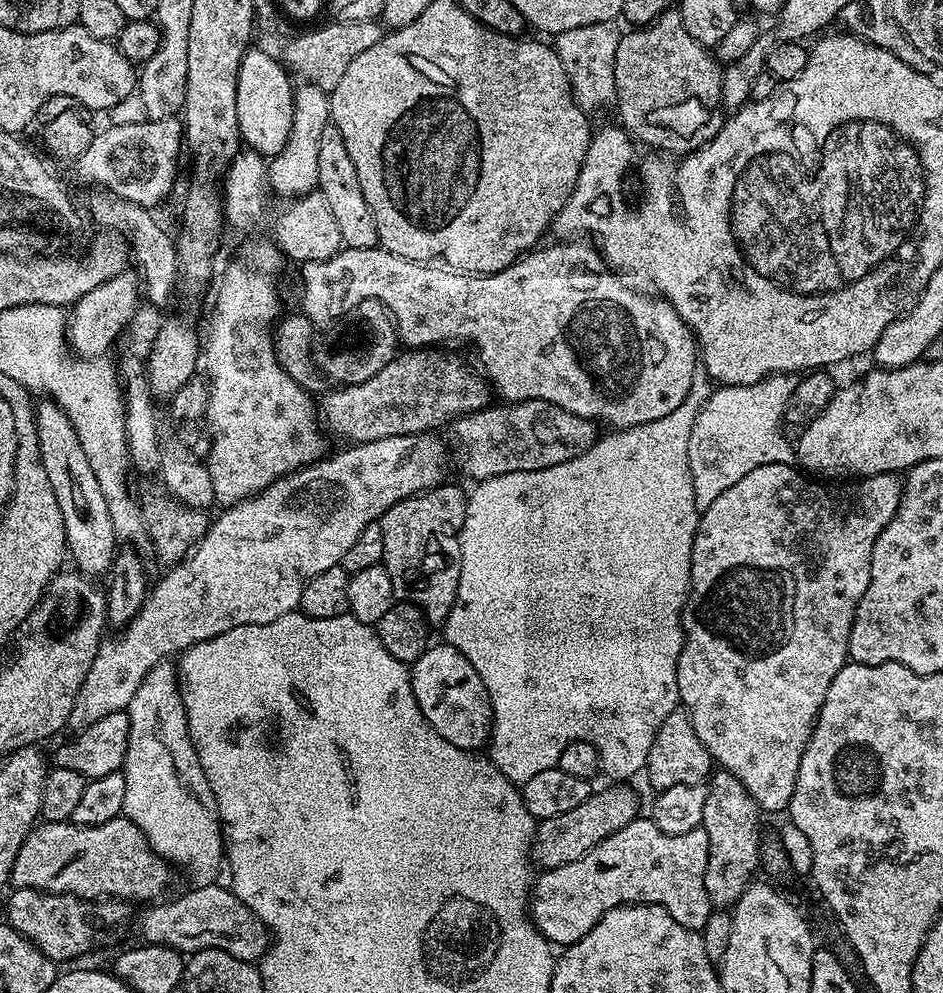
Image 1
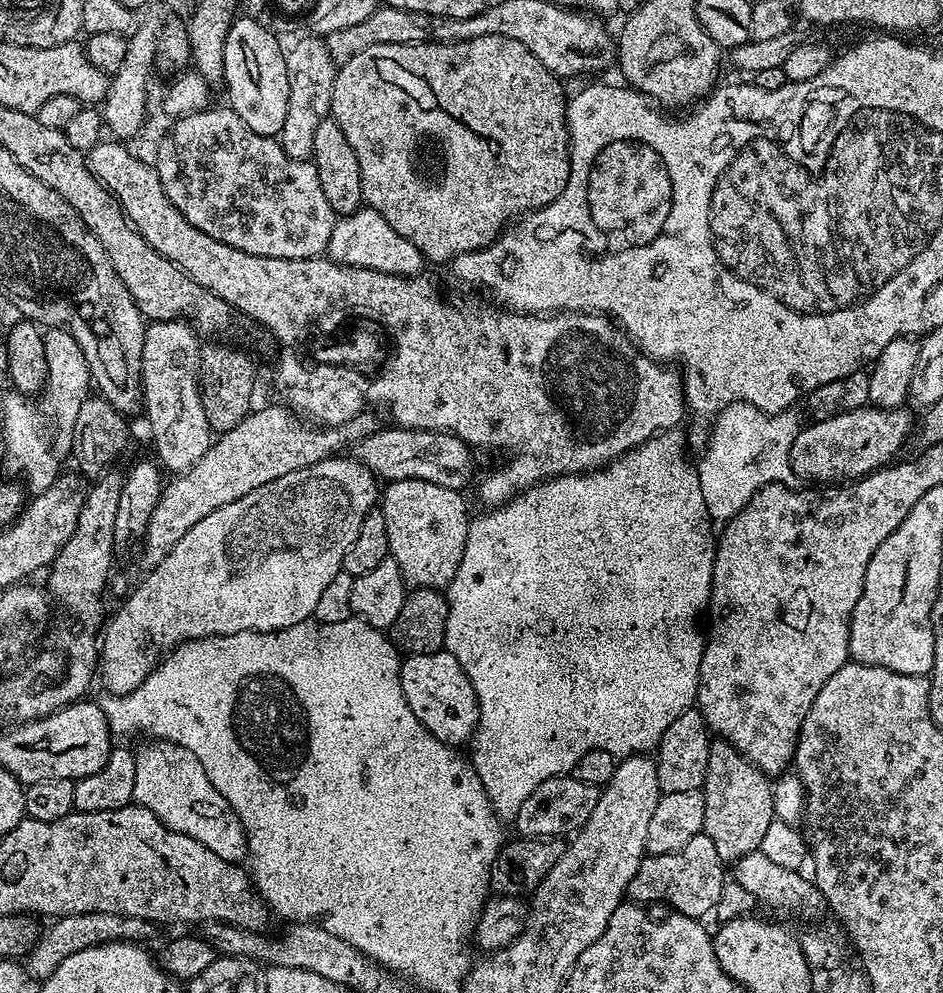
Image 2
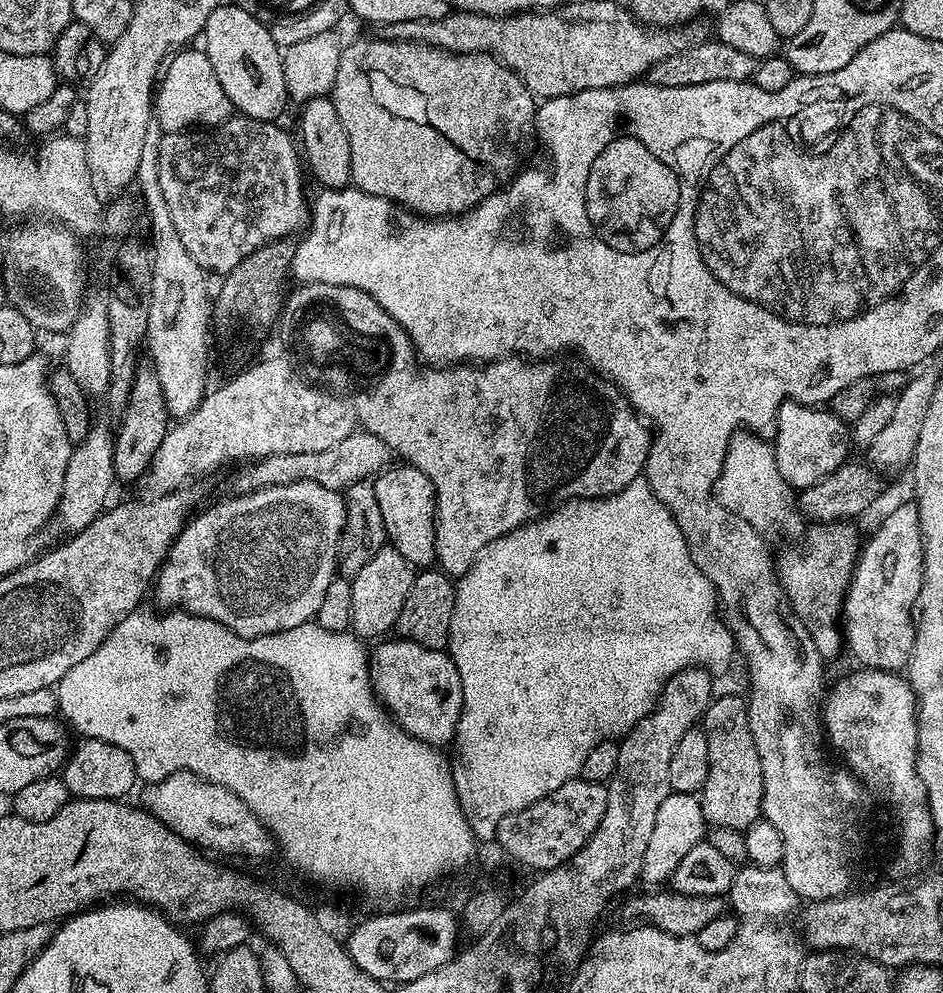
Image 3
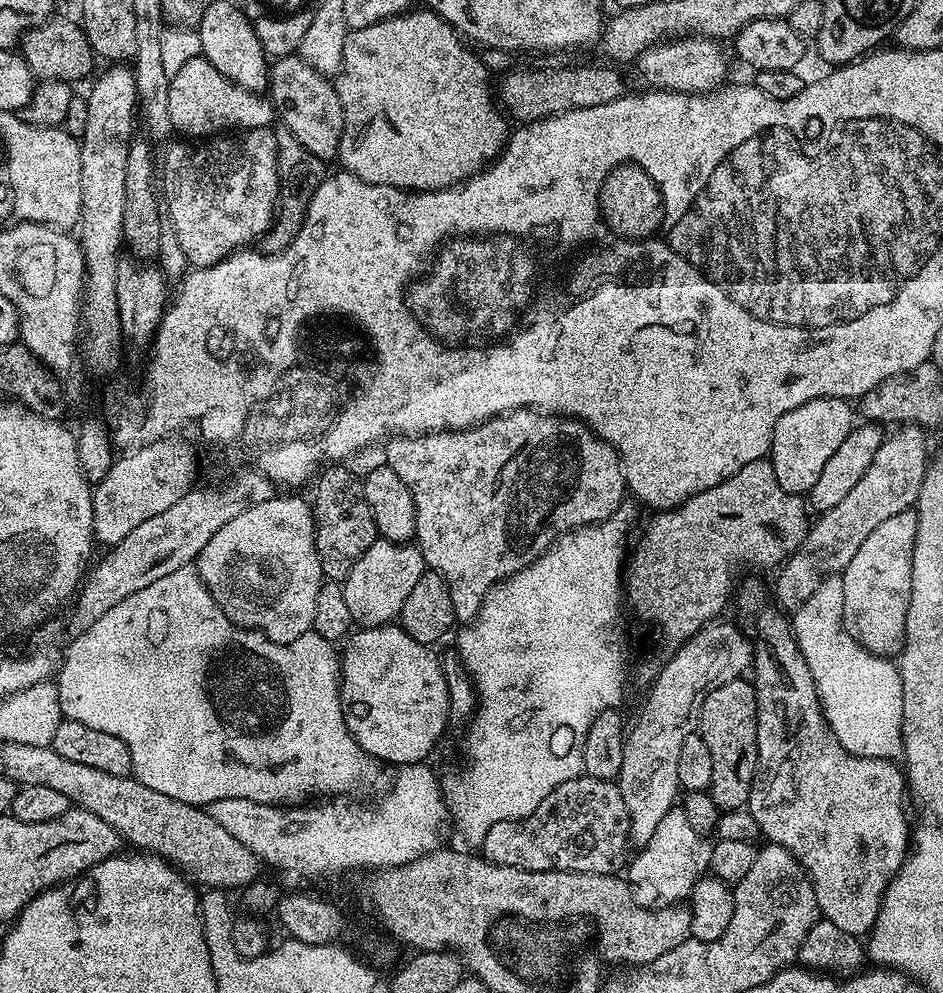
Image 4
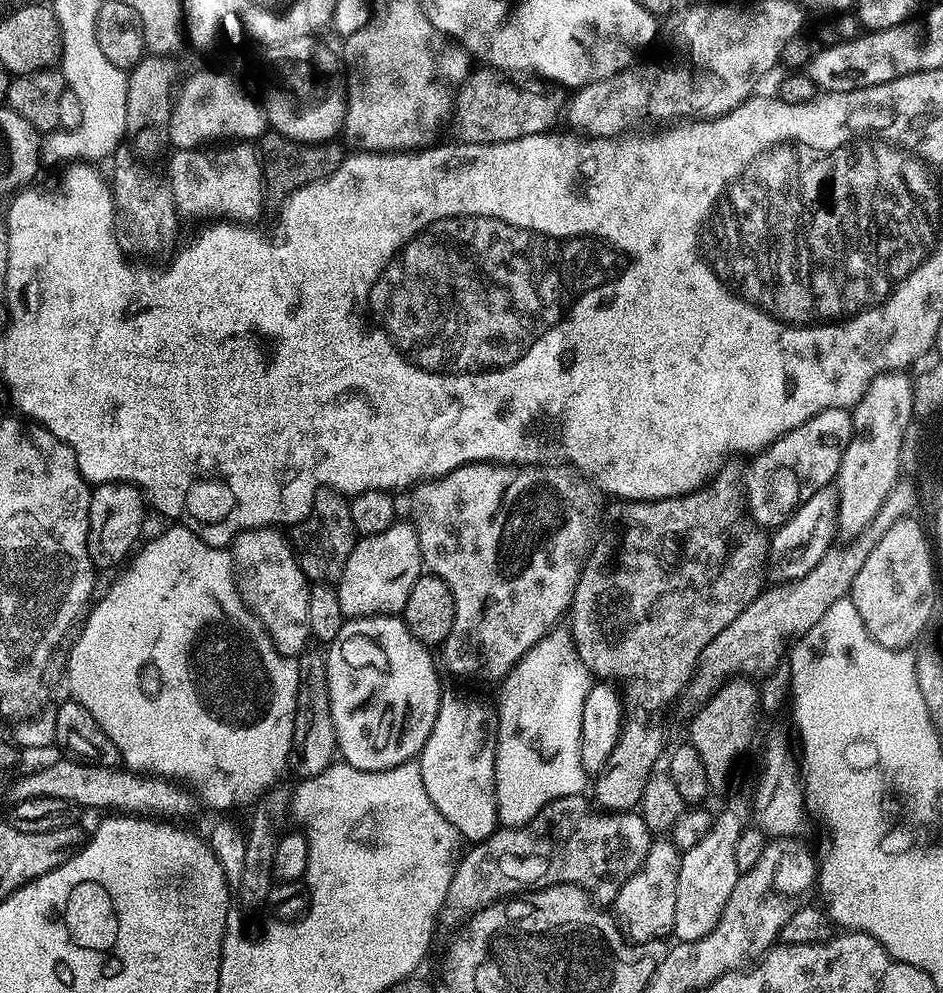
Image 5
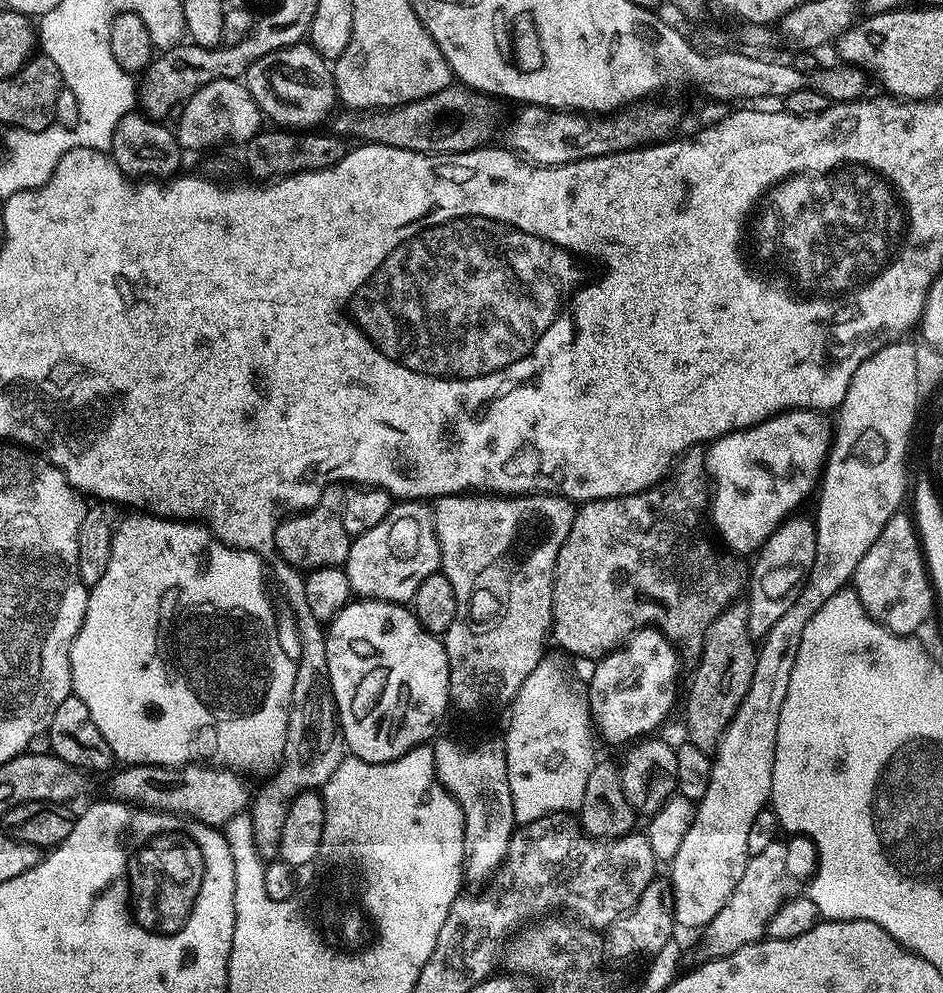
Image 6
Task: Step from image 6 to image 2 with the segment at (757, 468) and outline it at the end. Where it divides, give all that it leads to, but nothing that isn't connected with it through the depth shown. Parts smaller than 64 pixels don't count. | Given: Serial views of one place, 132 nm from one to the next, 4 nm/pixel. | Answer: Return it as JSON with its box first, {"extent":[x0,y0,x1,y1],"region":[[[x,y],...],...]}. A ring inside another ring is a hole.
{"extent":[790,406,914,486],"region":[[[865,406],[801,427],[790,450],[793,472],[801,481],[832,486],[837,482],[855,482],[870,472],[891,465],[901,455],[904,443],[914,432],[914,420],[907,407],[873,408]]]}

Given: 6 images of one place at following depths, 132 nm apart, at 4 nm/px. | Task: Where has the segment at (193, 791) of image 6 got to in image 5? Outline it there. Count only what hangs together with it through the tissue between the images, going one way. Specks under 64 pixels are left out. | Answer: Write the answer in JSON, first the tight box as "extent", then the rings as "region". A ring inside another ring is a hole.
{"extent":[8,758,192,814],"region":[[[75,758],[63,759],[18,777],[8,788],[9,801],[49,796],[50,798],[62,798],[81,809],[112,808],[108,810],[117,810],[122,814],[131,810],[140,810],[136,808],[153,808],[156,812],[184,814],[192,808],[191,798],[183,792],[185,789],[171,779],[125,770],[120,766],[107,768],[97,764],[86,764]]]}

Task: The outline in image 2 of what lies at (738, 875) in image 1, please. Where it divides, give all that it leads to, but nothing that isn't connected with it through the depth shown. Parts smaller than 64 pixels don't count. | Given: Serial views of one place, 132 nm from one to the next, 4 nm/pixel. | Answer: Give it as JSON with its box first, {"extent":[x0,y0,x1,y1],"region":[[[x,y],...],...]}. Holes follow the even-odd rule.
{"extent":[703,738,776,862],"region":[[[719,738],[710,743],[710,758],[706,762],[703,835],[714,842],[718,858],[734,862],[742,854],[760,851],[760,843],[770,822],[776,819],[772,784],[769,777],[747,760],[734,745]]]}

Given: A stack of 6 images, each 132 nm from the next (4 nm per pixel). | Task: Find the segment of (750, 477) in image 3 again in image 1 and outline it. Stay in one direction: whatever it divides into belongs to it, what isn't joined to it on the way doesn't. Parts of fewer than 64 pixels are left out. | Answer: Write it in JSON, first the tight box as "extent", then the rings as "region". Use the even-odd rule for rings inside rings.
{"extent":[687,373,800,511],"region":[[[772,373],[754,384],[721,385],[713,391],[695,419],[690,441],[687,442],[687,457],[690,458],[692,479],[695,482],[695,504],[701,511],[708,509],[723,490],[734,486],[739,478],[758,466],[792,464],[795,461],[795,449],[783,432],[783,419],[800,380],[799,373]]]}

